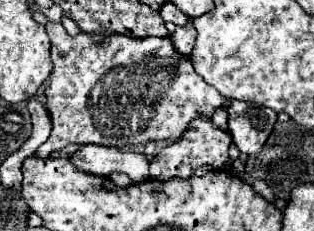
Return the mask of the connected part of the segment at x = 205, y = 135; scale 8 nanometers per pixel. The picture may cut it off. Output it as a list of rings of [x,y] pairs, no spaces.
[[[199,115],[199,119],[191,121],[191,127],[187,127],[187,131],[171,145],[163,147],[153,159],[151,159],[151,177],[165,181],[165,179],[173,179],[173,177],[181,177],[187,179],[193,175],[193,171],[201,165],[211,165],[211,167],[221,167],[229,161],[227,149],[231,145],[231,135],[225,129],[219,129],[211,119],[203,119],[203,115]]]

